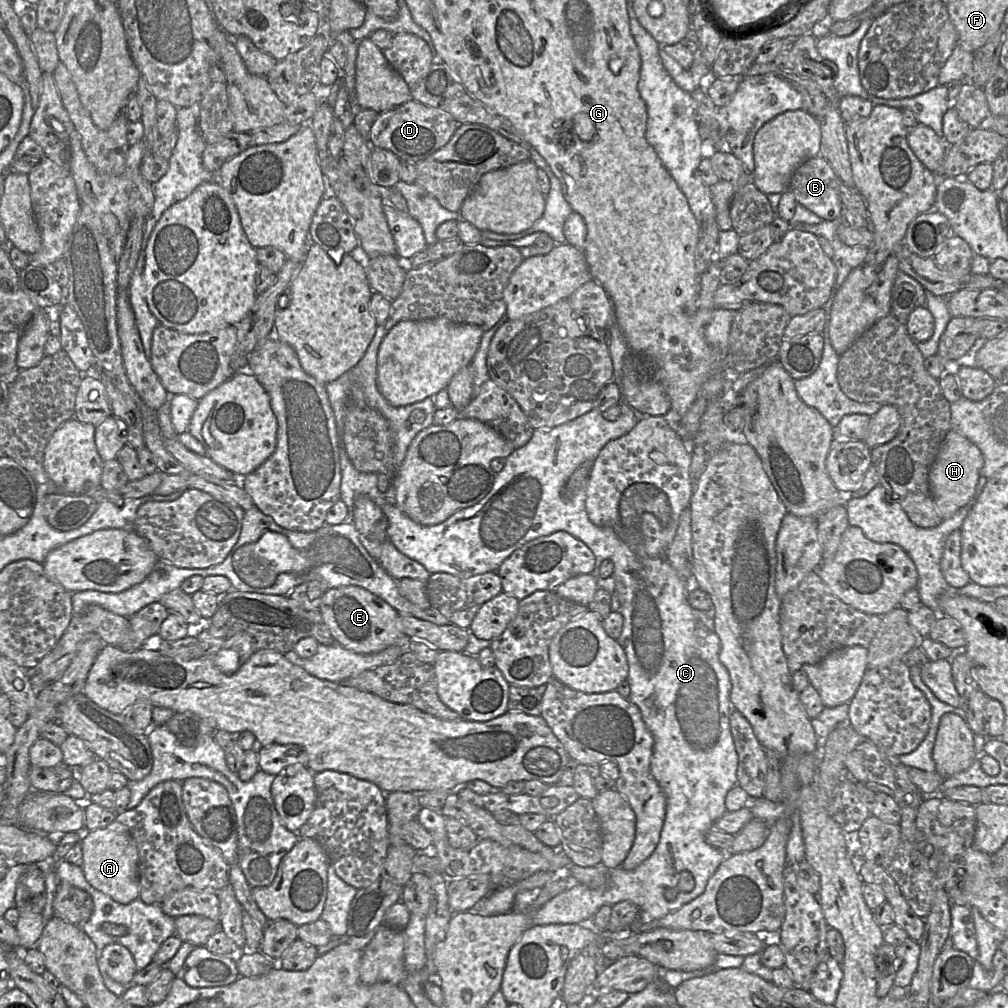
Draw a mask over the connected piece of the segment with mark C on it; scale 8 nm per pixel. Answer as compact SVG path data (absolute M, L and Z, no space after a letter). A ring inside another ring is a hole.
M621 400L621 406L622 406L622 413L619 416L619 418L614 421L605 420L602 417L602 412L600 412L597 409L593 409L583 414L582 416L572 421L566 422L564 424L561 424L561 425L558 425L552 428L547 428L547 429L535 429L528 443L514 450L505 459L505 465L503 469L499 473L496 474L492 489L481 501L479 501L477 504L471 507L456 511L449 518L447 518L445 521L439 524L430 525L430 526L425 526L425 525L421 525L421 524L414 522L412 519L410 519L406 514L404 514L399 509L399 507L395 504L395 502L389 502L387 500L387 497L385 496L385 493L381 492L377 487L377 481L378 481L379 474L358 472L357 469L351 463L345 449L340 444L340 466L341 466L340 499L346 504L349 510L349 518L347 521L353 522L352 513L353 513L355 499L359 495L367 495L376 504L380 506L380 508L382 509L387 519L388 539L393 543L393 545L402 554L404 554L410 559L415 560L421 565L423 565L430 574L443 572L443 573L451 574L453 576L457 576L459 578L470 578L470 577L484 574L487 572L497 572L501 563L504 560L506 560L515 550L519 549L526 543L536 538L547 536L557 531L567 532L568 534L582 541L592 551L592 553L595 556L595 567L591 574L595 576L596 579L600 578L599 569L600 569L600 565L602 561L608 559L612 561L614 565L614 571L613 571L612 577L615 580L615 592L613 594L617 594L617 597L620 603L619 613L623 616L622 633L616 639L616 641L623 648L625 655L626 655L627 663L628 663L628 677L626 679L626 681L630 685L630 695L628 699L630 702L635 704L640 709L642 719L653 737L653 749L652 749L652 756L651 756L651 761L650 761L650 771L653 777L655 778L655 780L657 781L657 783L659 784L660 788L663 790L665 797L666 797L665 817L664 817L662 829L660 832L659 842L656 848L654 849L652 854L645 861L643 861L639 866L637 866L635 869L626 871L622 869L621 866L619 866L616 869L608 869L602 863L599 863L598 865L593 866L593 867L581 867L577 865L570 865L570 870L569 870L570 874L574 878L576 878L580 884L574 886L573 888L567 891L564 891L558 894L554 898L547 901L540 908L536 910L532 910L532 925L578 924L585 920L592 919L603 905L613 906L616 903L625 901L625 900L632 901L633 903L635 903L640 908L640 911L642 911L642 914L645 914L645 918L660 919L666 916L667 914L678 910L681 906L692 901L693 899L698 897L700 894L702 894L703 891L705 890L708 879L714 874L718 866L727 856L725 852L708 845L705 841L706 833L713 827L715 821L721 818L723 814L726 812L725 797L728 791L731 788L733 788L735 785L737 785L737 774L736 773L737 773L737 765L738 765L738 757L737 757L737 753L735 750L735 746L734 746L734 742L733 742L733 738L732 738L731 730L730 730L730 715L732 713L730 692L731 692L732 684L731 684L730 676L729 676L727 669L723 666L723 664L721 663L719 659L720 639L715 631L714 619L709 618L705 614L704 611L694 609L689 605L687 601L687 597L690 591L690 585L687 583L686 580L684 580L676 572L676 570L671 566L671 564L669 563L666 557L653 557L653 558L639 557L628 548L628 546L617 536L617 534L611 528L596 526L590 521L587 515L586 505L585 505L586 490L584 489L579 490L578 494L573 499L564 499L562 496L563 487L565 486L566 482L568 481L572 473L580 465L582 465L583 463L591 463L591 467L592 467L593 462L597 458L599 452L609 441L617 439L627 434L639 422L640 415L632 407L630 407L623 400ZM682 871L688 871L692 875L694 882L695 882L693 889L690 891L686 891L686 892L678 891L674 900L672 901L666 900L664 896L665 892L669 889L674 889L677 887L677 884L680 879L680 873Z

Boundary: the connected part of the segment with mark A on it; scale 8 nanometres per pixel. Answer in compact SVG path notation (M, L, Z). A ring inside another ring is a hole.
M114 820L105 828L90 831L80 843L84 876L93 888L121 904L129 904L139 897L139 854L126 825Z

